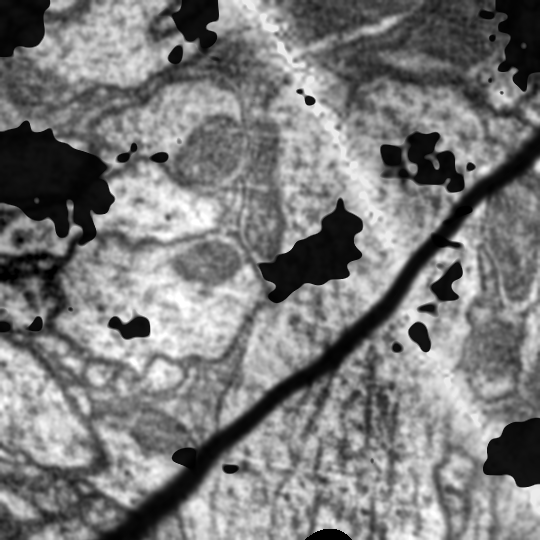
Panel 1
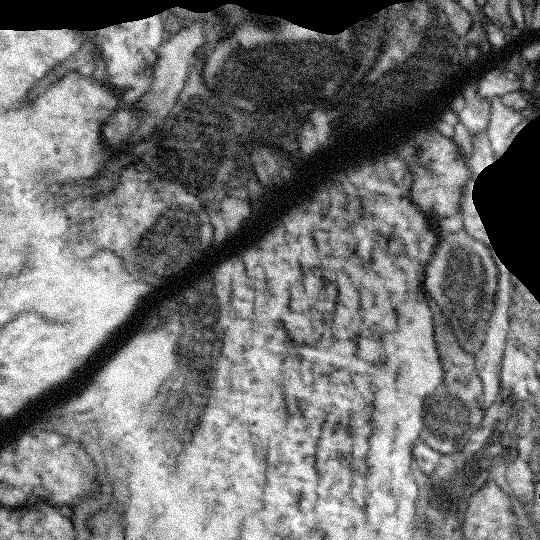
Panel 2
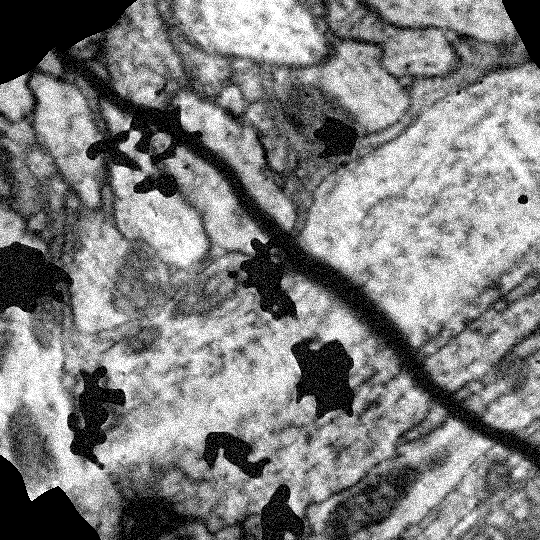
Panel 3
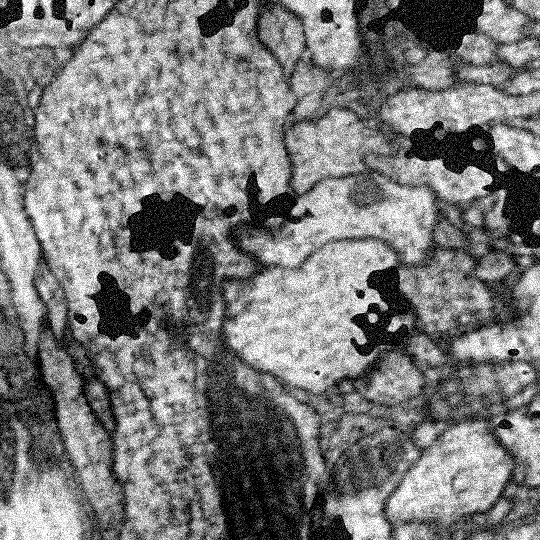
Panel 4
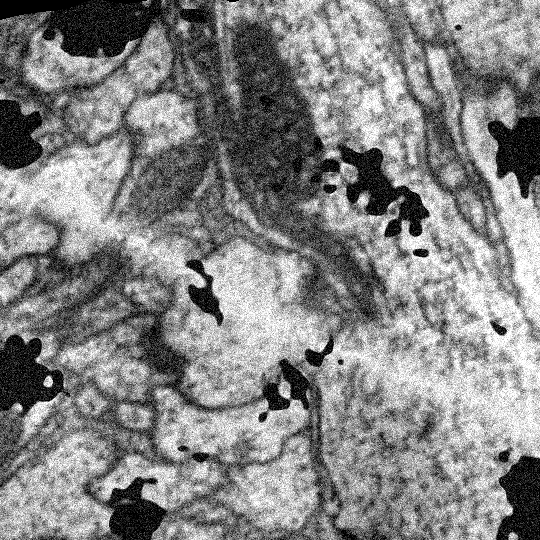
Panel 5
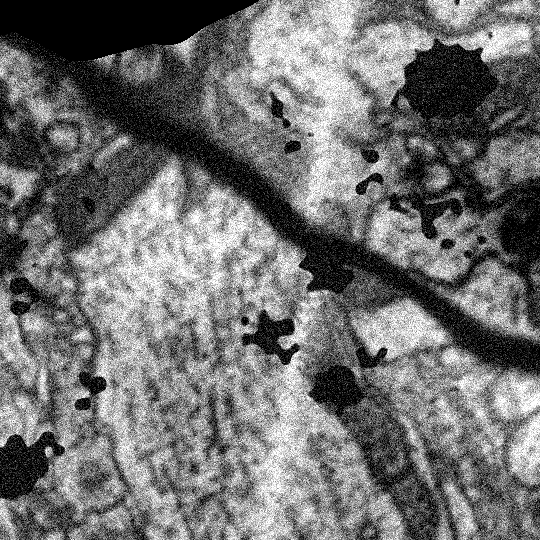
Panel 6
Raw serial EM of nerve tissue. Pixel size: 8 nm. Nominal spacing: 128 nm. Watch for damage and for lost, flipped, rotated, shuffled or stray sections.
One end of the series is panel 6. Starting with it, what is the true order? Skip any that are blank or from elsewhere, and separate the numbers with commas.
6, 2, 1, 3, 5, 4

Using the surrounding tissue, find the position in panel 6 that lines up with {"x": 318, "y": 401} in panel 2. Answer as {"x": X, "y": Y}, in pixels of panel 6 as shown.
{"x": 214, "y": 431}

